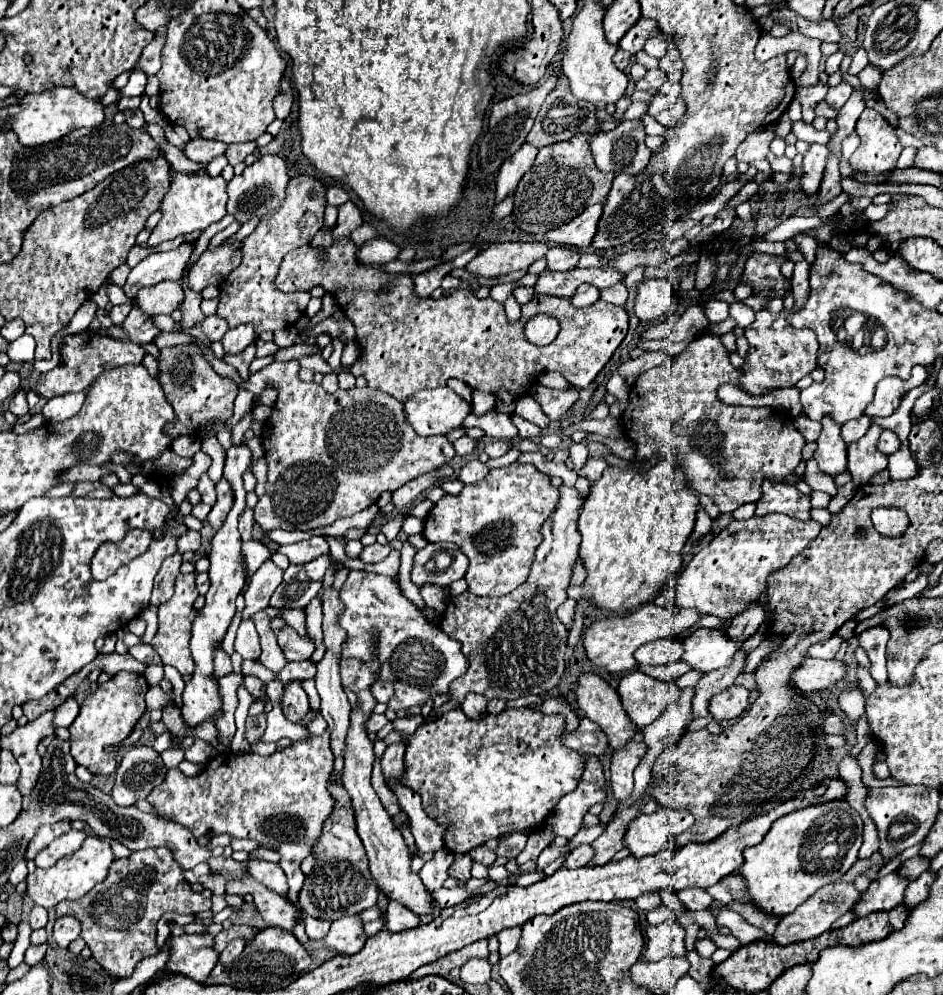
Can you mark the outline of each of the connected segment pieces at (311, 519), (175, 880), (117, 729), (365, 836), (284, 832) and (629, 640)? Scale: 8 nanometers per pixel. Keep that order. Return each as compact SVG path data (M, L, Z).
M196 341L196 345L200 345L202 355L206 355L208 363L210 363L220 375L230 375L230 377L240 385L240 388L257 395L259 394L259 387L266 387L268 383L272 383L272 387L278 391L278 401L276 401L274 407L272 407L272 415L270 415L270 419L268 419L268 421L264 423L264 427L262 427L262 445L264 445L264 451L266 451L268 481L266 481L266 495L260 497L256 509L254 509L254 519L256 519L256 523L258 523L264 531L268 531L268 529L290 529L290 531L300 529L300 531L310 531L310 529L316 529L316 527L332 525L332 523L334 523L336 519L340 519L340 517L356 515L356 513L360 513L362 509L374 505L374 503L378 501L378 497L380 497L384 491L396 491L396 489L400 489L404 483L416 479L418 475L424 475L424 473L428 473L428 471L434 471L434 469L442 467L444 463L450 463L452 457L456 455L454 447L448 443L446 437L420 437L420 435L416 435L416 431L412 431L412 425L408 423L408 419L404 419L404 405L402 405L400 401L396 401L392 395L386 395L384 391L370 389L370 387L364 387L364 389L354 387L354 389L338 389L336 393L328 395L328 393L324 391L324 387L320 387L318 383L314 383L314 381L312 381L312 383L304 383L304 381L298 379L298 369L300 369L298 361L288 361L288 363L274 361L274 363L270 363L268 367L264 367L262 371L250 375L248 383L244 383L244 381L240 379L238 371L236 371L232 365L228 365L224 359L218 359L218 357L212 353L212 349L204 345L204 341Z
M152 847L148 851L134 851L126 859L116 859L102 883L82 899L58 903L54 911L56 919L72 915L82 923L80 937L86 941L100 967L116 977L128 977L140 959L158 951L156 923L164 913L196 915L208 911L210 905L208 899L192 891L184 879L184 869L172 857L172 851L166 847Z
M120 671L110 681L102 683L84 703L78 713L78 719L68 727L72 757L78 765L84 765L94 775L110 775L118 761L114 755L106 753L108 745L118 745L124 737L130 735L140 715L144 713L144 695L148 693L148 683L142 675Z
M342 659L340 661L342 685L358 695L357 705L350 714L350 731L348 731L348 737L346 737L348 739L348 749L346 749L346 755L344 755L344 787L346 787L346 791L352 799L352 809L354 809L354 815L356 815L358 833L360 833L360 839L362 839L362 843L366 847L366 853L368 853L368 859L370 859L372 877L376 879L380 891L386 893L388 899L394 899L394 901L406 905L408 909L412 909L416 915L428 915L428 913L434 911L432 897L424 889L420 877L410 871L408 847L406 847L400 831L392 825L390 815L386 813L384 805L380 803L376 791L370 785L374 751L372 751L372 741L368 739L368 733L366 733L366 721L370 719L372 709L376 705L376 699L370 693L370 685L376 681L376 671L378 671L376 661L364 663L364 665L356 659Z
M328 733L320 737L310 735L308 741L294 743L292 747L274 751L272 755L266 757L236 751L218 753L214 759L208 761L204 771L194 777L184 775L180 769L170 769L166 773L164 783L154 787L146 801L156 809L156 813L162 819L188 827L196 839L228 833L230 837L240 839L248 837L254 839L256 843L268 845L270 849L276 849L280 855L280 867L288 877L290 887L288 899L296 903L298 893L306 879L300 865L308 855L312 855L312 847L316 845L316 839L320 839L320 831L324 829L324 823L328 821L328 815L332 815L336 805L336 799L332 799L332 793L328 791L328 783L332 783L330 781L332 771L334 771L334 755L330 751L330 735Z
M646 603L644 607L638 607L634 613L624 615L624 617L608 617L608 619L598 619L592 623L592 627L586 631L584 647L586 655L590 661L594 661L598 667L618 673L618 671L628 671L634 667L634 651L654 639L664 639L664 637L678 637L686 633L700 615L696 611L674 611L666 607L658 607L654 603Z

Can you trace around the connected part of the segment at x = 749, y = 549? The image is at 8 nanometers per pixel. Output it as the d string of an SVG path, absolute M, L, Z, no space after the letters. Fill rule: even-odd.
M780 513L732 521L704 549L700 549L680 573L674 587L674 607L694 607L700 615L716 615L718 619L730 621L752 601L764 601L768 573L788 565L788 561L798 555L820 529L822 525L814 519L800 521Z

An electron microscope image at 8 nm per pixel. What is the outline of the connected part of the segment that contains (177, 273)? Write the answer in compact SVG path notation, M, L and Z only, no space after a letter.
M182 241L182 245L168 253L150 253L142 259L128 275L126 285L122 287L130 299L136 297L138 289L156 285L160 281L172 279L178 281L182 277L182 269L186 267L194 249L194 241Z

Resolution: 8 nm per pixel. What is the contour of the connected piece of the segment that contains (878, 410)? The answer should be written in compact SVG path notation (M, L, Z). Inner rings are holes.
M916 365L912 369L910 379L896 379L896 377L882 379L876 385L876 395L874 395L874 401L866 409L866 415L868 417L876 417L876 415L878 417L888 417L888 415L892 415L900 407L902 397L910 389L922 385L924 379L926 379L926 369L922 365Z

